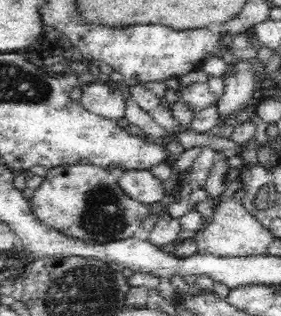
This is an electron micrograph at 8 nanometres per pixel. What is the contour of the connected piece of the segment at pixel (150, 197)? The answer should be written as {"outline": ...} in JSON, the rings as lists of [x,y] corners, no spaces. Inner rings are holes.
{"outline":[[[149,170],[118,174],[118,182],[128,196],[145,204],[160,203],[166,197],[164,185]]]}

